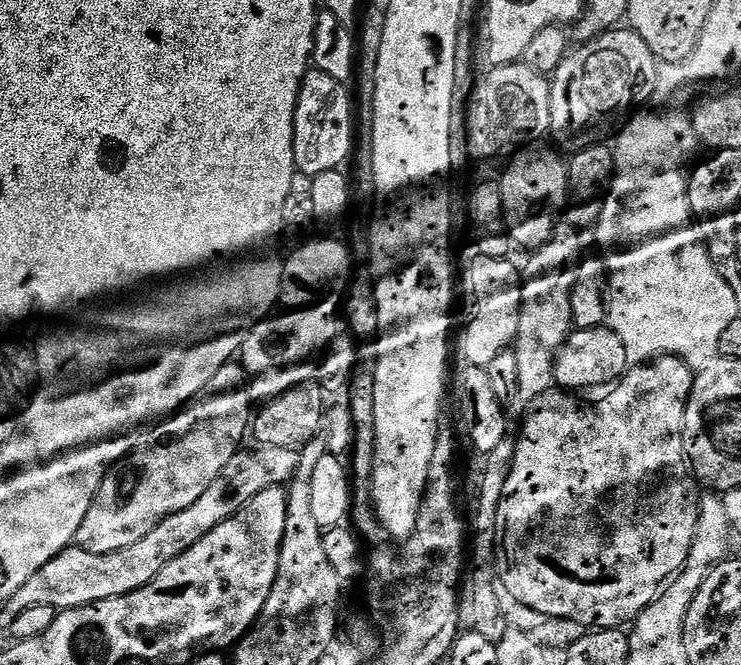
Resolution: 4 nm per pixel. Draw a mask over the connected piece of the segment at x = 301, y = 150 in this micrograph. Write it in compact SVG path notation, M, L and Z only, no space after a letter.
M309 70L305 74L304 80L300 83L300 92L296 96L296 121L294 122L294 154L296 155L296 167L301 173L306 174L305 177L311 178L322 174L323 172L335 172L341 166L340 164L349 163L350 157L354 152L354 100L348 97L347 87L343 83L335 81L334 78L329 76L324 72L319 72L317 70Z

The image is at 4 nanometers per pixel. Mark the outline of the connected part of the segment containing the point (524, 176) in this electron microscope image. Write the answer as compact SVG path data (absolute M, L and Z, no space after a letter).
M532 146L527 150L511 157L508 169L504 172L504 177L498 180L500 193L502 194L502 206L504 207L504 226L510 237L511 243L520 248L532 248L539 250L546 247L552 241L552 237L557 235L556 219L561 219L565 211L570 195L568 187L568 166L556 152L551 152L544 146Z

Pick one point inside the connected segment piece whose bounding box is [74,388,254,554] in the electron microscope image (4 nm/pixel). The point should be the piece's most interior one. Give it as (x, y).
(172, 476)

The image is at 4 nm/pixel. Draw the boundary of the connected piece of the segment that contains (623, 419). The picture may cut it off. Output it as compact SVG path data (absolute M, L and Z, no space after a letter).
M658 356L649 363L629 367L615 387L609 391L613 392L597 404L579 404L572 397L575 395L564 390L553 390L542 394L533 407L537 408L533 412L531 409L523 417L524 429L518 432L517 452L514 454L513 466L505 482L500 508L496 511L496 526L499 543L502 545L502 558L504 554L505 568L505 572L503 570L499 573L498 580L506 586L506 590L510 590L510 594L519 604L530 606L530 610L538 610L538 614L564 618L585 628L623 629L643 614L646 606L654 603L665 585L683 569L696 537L701 497L701 493L696 492L698 484L690 471L684 446L684 419L693 379L694 369L686 362L682 362L680 357Z

